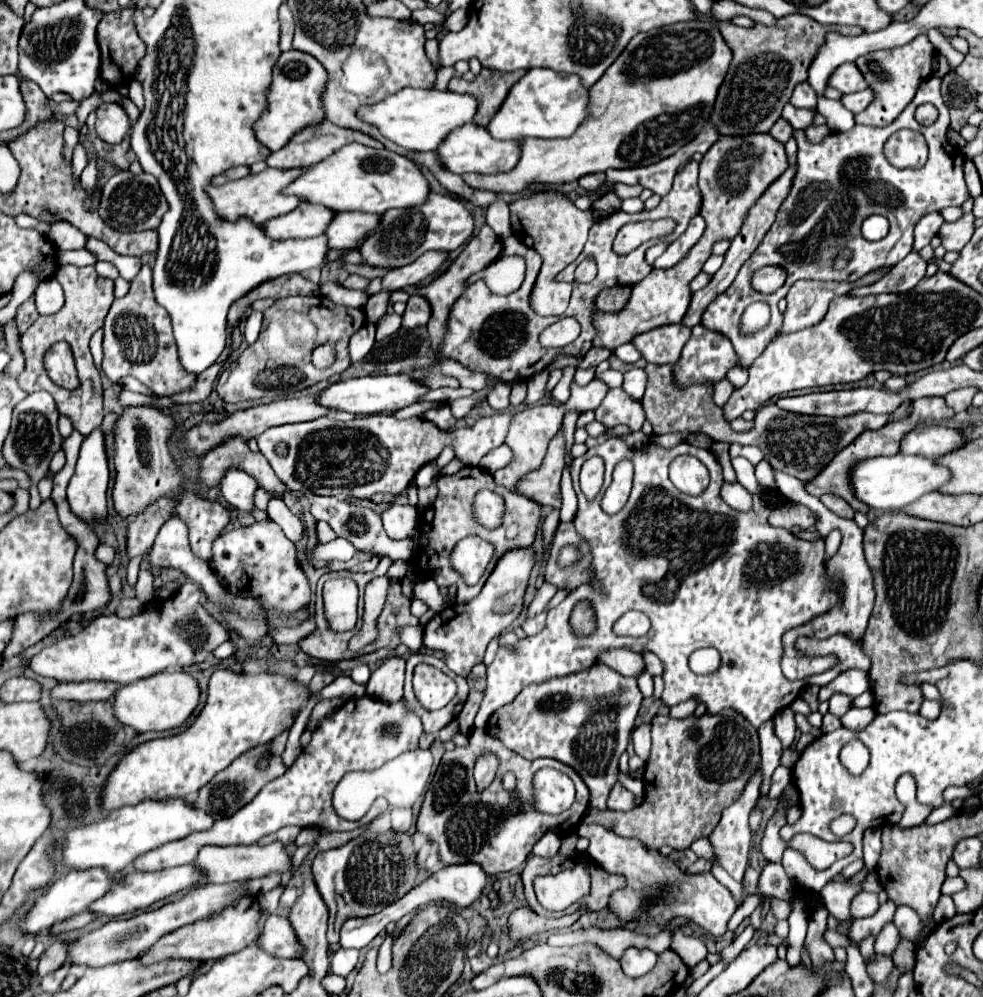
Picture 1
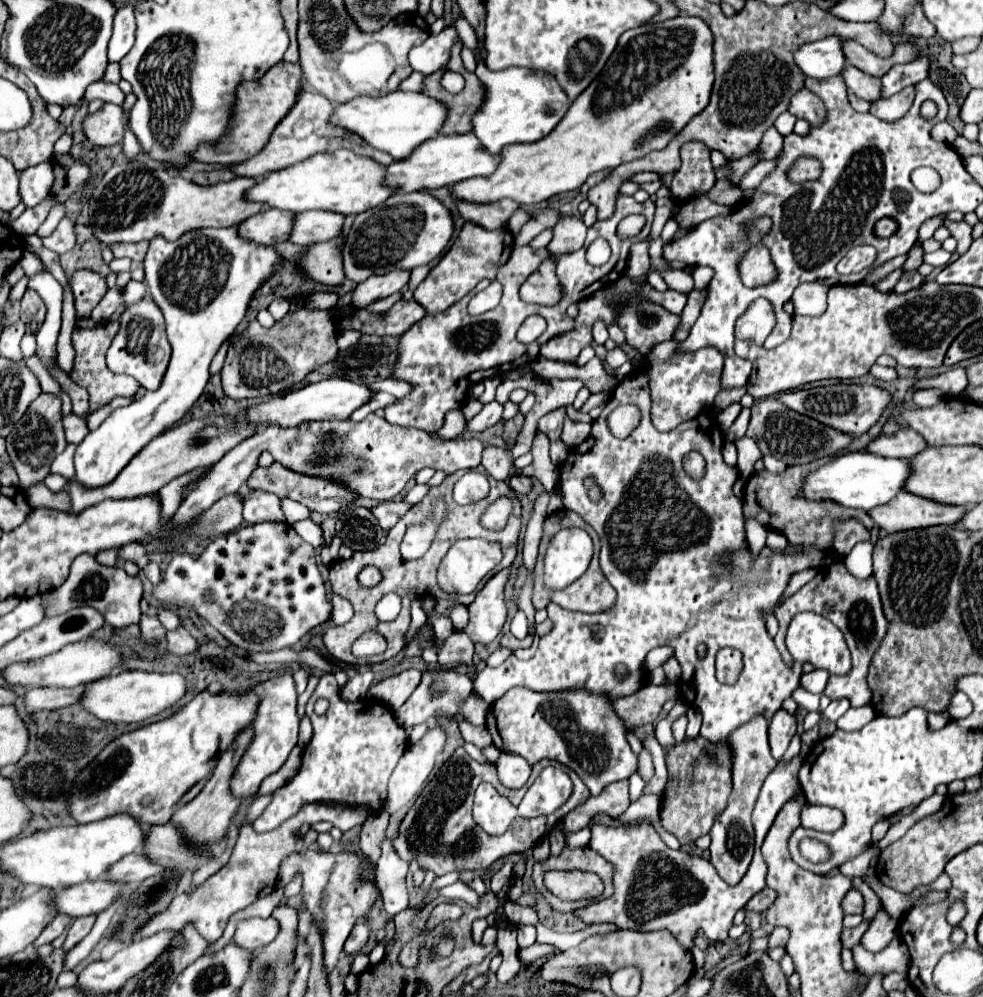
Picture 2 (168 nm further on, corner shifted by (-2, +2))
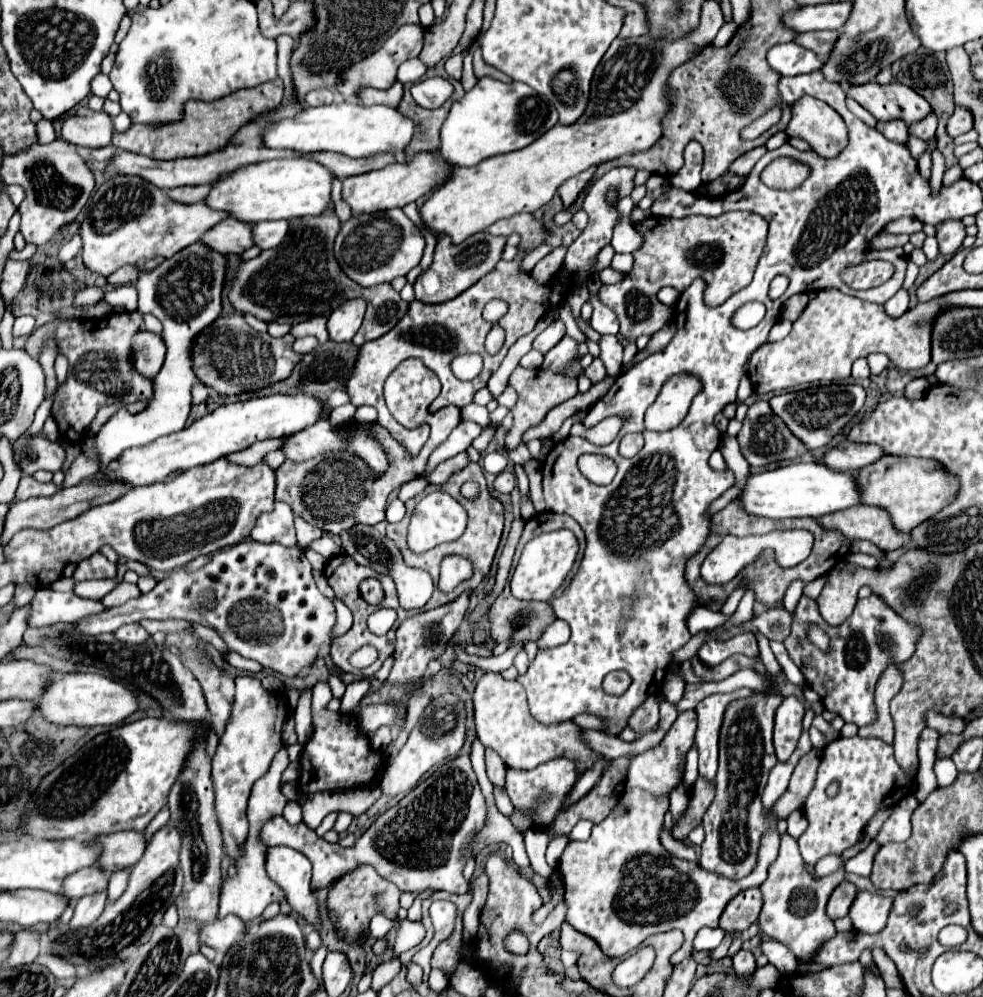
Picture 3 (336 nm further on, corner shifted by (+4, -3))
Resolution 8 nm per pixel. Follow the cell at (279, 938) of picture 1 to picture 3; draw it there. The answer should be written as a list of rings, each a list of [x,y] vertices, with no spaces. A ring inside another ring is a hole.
[[[226,915],[224,919],[216,919],[212,925],[206,925],[200,931],[200,941],[224,955],[244,935],[246,923],[238,915]]]

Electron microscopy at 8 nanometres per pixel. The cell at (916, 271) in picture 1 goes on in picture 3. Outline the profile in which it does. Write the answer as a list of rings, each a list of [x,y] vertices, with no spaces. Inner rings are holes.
[[[900,289],[900,291],[884,305],[884,309],[886,309],[886,313],[888,313],[890,317],[900,317],[900,315],[908,309],[908,303],[910,303],[908,291],[906,291],[906,289]]]

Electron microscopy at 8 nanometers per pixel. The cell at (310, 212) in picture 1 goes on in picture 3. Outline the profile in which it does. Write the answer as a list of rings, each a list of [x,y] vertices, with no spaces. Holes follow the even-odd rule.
[[[228,217],[210,231],[206,231],[206,235],[200,241],[212,247],[214,251],[222,251],[224,255],[228,253],[240,255],[254,245],[252,231],[254,231],[254,223],[244,223]]]

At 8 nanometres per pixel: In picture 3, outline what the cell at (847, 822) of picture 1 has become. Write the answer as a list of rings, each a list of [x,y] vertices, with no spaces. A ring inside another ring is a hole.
[[[800,809],[794,811],[786,821],[788,821],[788,829],[786,829],[786,831],[788,831],[794,839],[798,839],[798,837],[806,831],[806,827],[808,827],[808,819],[806,819],[806,815],[804,815]]]

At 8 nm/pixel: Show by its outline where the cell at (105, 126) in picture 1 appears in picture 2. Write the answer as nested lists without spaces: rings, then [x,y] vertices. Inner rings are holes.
[[[104,104],[98,112],[88,114],[82,120],[82,130],[88,142],[96,146],[114,146],[122,142],[124,136],[124,122],[122,122],[124,110],[116,104]]]

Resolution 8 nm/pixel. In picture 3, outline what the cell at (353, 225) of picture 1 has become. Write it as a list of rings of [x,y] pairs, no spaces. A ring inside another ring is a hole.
[[[266,221],[266,223],[256,223],[254,227],[254,243],[260,249],[270,249],[278,247],[288,233],[288,221]]]

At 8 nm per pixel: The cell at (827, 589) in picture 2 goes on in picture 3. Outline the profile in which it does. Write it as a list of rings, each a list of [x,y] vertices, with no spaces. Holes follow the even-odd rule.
[[[802,595],[792,615],[790,635],[782,643],[790,659],[804,673],[806,683],[820,695],[822,705],[828,711],[838,713],[846,723],[856,723],[858,727],[862,727],[874,721],[872,695],[874,695],[876,681],[880,679],[880,675],[890,663],[906,661],[908,655],[914,653],[914,643],[918,635],[920,635],[918,627],[906,623],[902,617],[890,611],[890,607],[886,607],[882,599],[878,599],[876,595],[870,595],[868,599],[858,599],[852,617],[848,617],[838,627],[828,625],[820,617],[816,599]],[[810,623],[818,623],[830,635],[828,655],[820,653],[816,647],[810,647],[810,643],[806,641],[804,633]]]

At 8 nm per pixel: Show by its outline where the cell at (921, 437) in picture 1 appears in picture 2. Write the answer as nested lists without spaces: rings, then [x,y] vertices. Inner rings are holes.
[[[898,430],[890,436],[880,434],[878,438],[870,440],[864,448],[864,452],[868,454],[876,454],[876,456],[886,456],[886,458],[912,458],[914,454],[922,452],[926,448],[926,442],[920,434],[916,434],[914,430]]]

